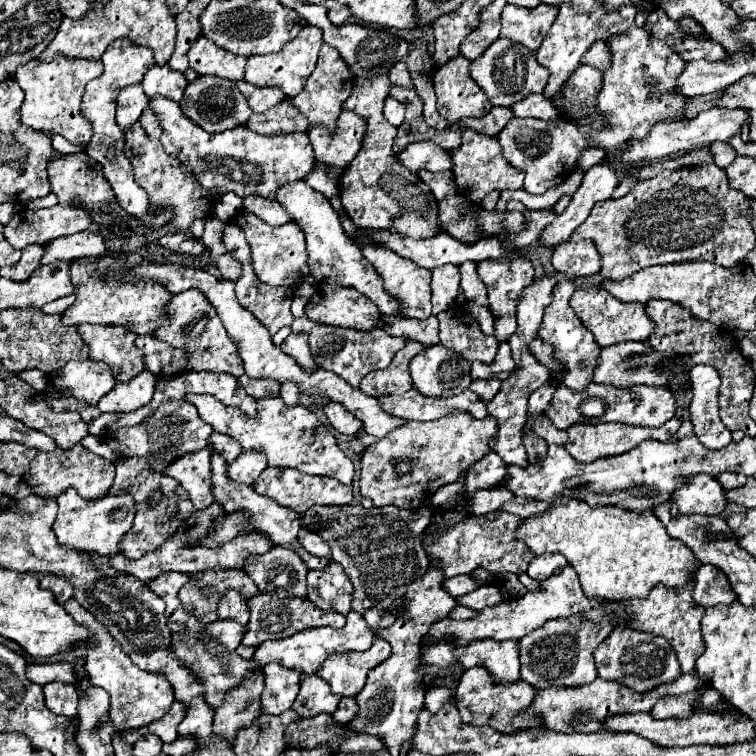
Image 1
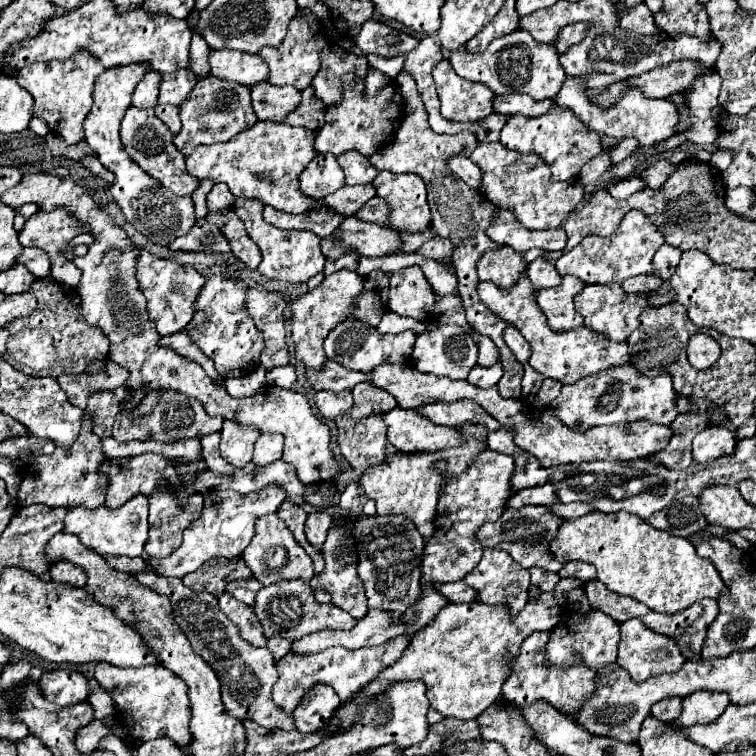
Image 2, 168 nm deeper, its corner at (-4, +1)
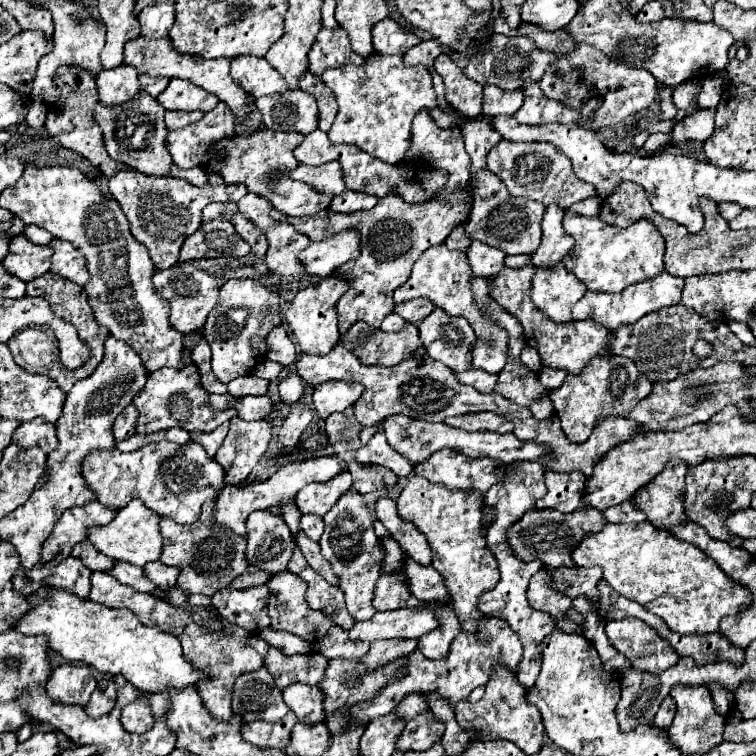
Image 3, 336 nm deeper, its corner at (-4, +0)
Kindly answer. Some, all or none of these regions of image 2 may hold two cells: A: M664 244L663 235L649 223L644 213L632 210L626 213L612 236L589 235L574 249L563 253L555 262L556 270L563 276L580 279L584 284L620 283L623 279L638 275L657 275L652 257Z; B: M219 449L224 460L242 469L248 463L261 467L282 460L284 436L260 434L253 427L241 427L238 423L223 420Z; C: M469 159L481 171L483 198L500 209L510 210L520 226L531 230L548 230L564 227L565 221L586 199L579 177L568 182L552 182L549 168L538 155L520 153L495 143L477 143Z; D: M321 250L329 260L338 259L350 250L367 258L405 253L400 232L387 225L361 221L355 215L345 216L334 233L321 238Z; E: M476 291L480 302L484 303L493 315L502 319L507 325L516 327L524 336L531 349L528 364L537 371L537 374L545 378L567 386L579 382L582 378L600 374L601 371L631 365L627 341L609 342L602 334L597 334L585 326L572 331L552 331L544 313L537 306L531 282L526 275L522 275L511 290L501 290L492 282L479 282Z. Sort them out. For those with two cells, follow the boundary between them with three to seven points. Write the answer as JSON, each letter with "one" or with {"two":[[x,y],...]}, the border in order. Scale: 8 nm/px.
{"A":"one","B":{"two":[[260,434],[253,445],[251,462]]},"C":"one","D":"one","E":"one"}

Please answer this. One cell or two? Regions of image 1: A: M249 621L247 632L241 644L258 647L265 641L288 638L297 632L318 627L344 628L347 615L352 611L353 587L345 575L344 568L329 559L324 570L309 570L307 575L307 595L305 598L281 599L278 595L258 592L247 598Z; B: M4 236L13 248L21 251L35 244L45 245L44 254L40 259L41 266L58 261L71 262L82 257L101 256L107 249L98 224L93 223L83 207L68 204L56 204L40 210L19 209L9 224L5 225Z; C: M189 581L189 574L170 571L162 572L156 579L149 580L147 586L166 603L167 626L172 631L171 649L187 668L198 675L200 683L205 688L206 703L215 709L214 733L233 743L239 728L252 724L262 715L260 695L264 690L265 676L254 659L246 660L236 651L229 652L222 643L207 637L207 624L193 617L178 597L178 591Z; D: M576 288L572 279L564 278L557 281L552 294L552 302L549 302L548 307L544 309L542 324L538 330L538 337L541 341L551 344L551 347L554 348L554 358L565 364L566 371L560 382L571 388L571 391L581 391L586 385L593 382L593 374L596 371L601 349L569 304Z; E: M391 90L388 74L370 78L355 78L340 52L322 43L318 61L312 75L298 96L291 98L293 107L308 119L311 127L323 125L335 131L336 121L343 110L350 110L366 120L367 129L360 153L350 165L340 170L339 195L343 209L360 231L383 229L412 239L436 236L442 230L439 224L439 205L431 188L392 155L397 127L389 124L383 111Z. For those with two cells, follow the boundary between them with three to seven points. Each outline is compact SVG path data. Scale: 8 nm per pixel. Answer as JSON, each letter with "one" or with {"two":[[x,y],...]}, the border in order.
{"A":{"two":[[305,598],[317,607],[324,610],[338,611],[346,616]]},"B":{"two":[[93,223],[82,231],[60,235],[48,240],[44,244]]},"C":{"two":[[260,670],[252,671],[223,697],[218,707],[214,708]]},"D":"one","E":{"two":[[355,78],[352,89],[342,105],[343,109]]}}

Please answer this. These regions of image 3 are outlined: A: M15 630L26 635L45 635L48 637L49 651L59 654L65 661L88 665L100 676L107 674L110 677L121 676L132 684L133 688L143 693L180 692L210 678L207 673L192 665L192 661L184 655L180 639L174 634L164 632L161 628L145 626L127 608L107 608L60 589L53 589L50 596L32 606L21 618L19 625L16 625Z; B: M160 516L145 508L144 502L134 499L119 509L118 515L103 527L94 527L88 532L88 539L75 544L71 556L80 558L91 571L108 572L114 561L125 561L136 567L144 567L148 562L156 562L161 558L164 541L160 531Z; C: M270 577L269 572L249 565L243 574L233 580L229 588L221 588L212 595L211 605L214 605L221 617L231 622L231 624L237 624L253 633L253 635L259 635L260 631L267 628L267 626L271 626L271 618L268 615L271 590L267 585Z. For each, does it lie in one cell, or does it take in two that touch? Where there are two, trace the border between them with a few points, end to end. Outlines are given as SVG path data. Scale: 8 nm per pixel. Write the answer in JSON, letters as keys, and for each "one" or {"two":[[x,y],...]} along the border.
{"A":"one","B":{"two":[[88,539],[97,549],[114,560]]},"C":{"two":[[266,584],[262,583],[245,589],[230,587]]}}

